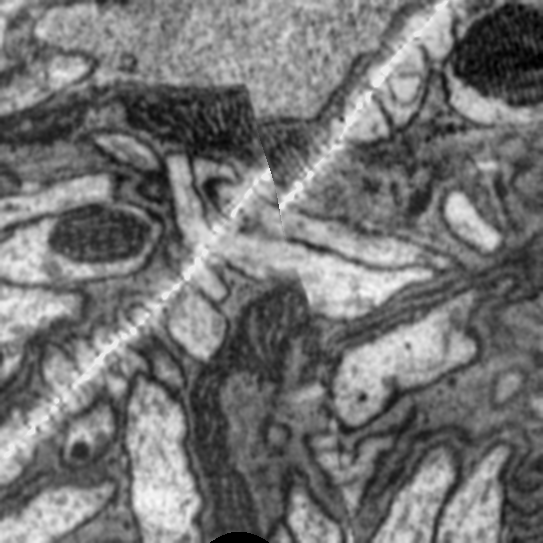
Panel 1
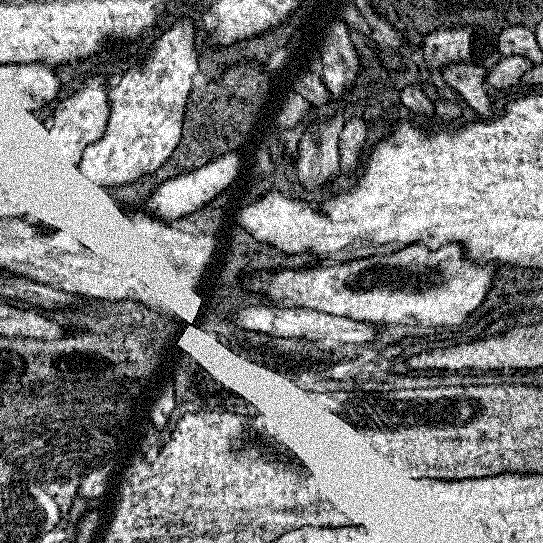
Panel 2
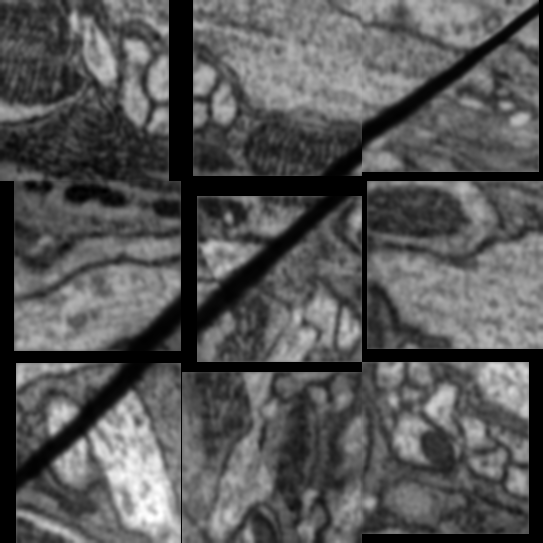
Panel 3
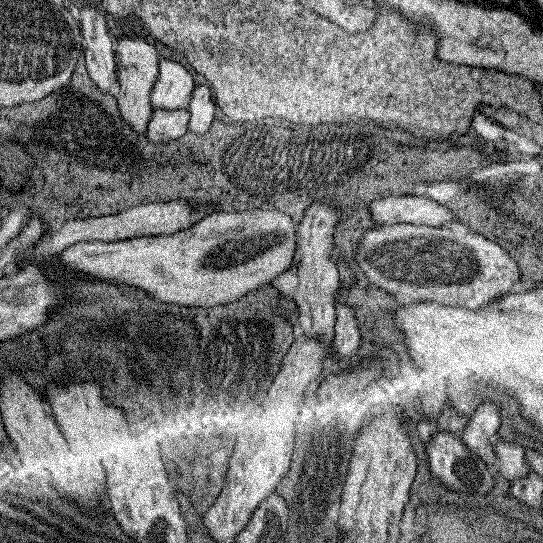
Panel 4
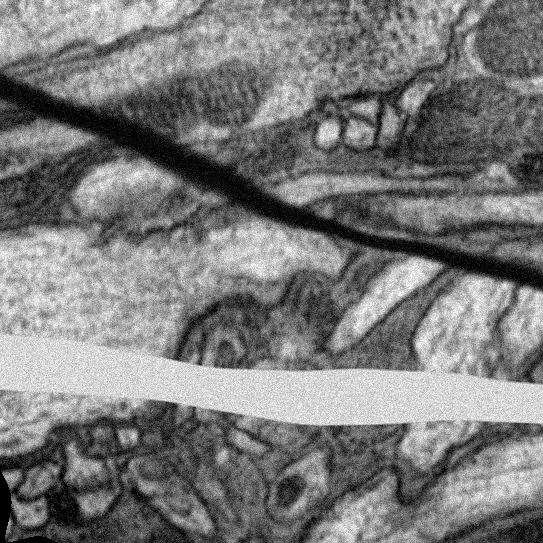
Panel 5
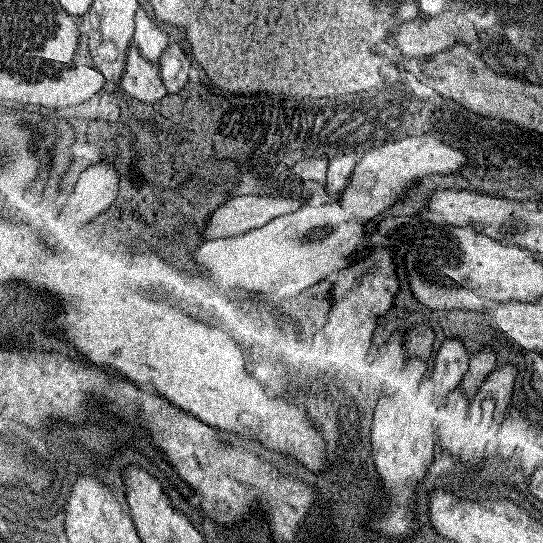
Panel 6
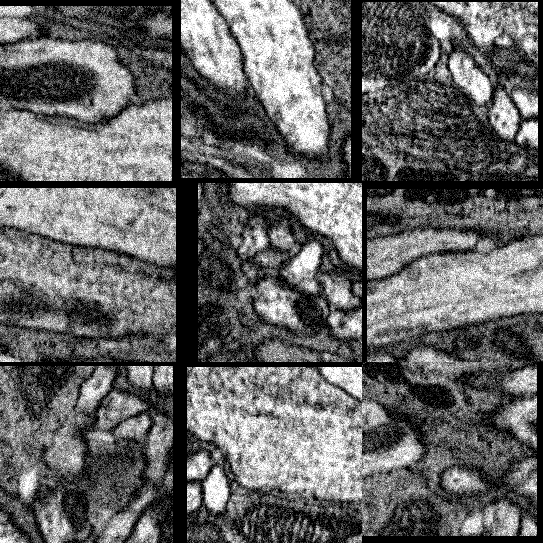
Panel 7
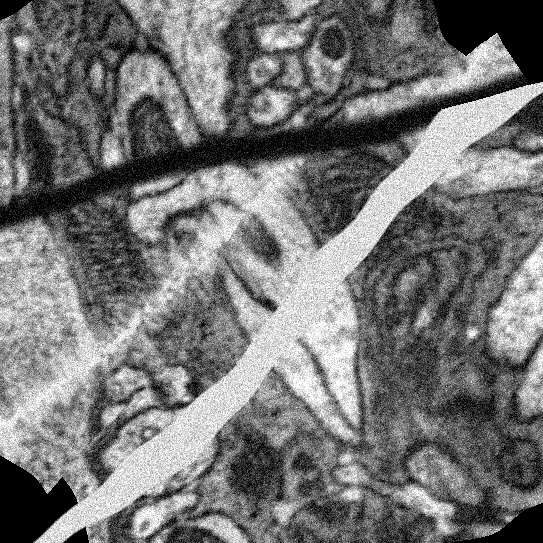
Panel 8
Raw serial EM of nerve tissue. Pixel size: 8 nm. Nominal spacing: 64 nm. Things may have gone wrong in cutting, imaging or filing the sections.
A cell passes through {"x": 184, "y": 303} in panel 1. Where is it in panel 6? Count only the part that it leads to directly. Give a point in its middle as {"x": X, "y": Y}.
{"x": 362, "y": 293}

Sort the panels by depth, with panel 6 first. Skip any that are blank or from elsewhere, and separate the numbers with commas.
6, 1, 8, 4, 3, 7, 2, 5

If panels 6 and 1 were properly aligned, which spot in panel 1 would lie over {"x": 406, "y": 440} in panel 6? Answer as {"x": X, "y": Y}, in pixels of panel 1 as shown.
{"x": 149, "y": 416}

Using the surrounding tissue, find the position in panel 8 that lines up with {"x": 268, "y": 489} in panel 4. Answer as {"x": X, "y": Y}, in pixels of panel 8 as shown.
{"x": 497, "y": 151}

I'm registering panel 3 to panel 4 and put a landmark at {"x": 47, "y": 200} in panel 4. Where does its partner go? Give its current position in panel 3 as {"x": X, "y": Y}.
{"x": 84, "y": 210}

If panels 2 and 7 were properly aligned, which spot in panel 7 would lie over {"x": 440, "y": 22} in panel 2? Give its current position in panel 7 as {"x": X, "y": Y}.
{"x": 273, "y": 335}

